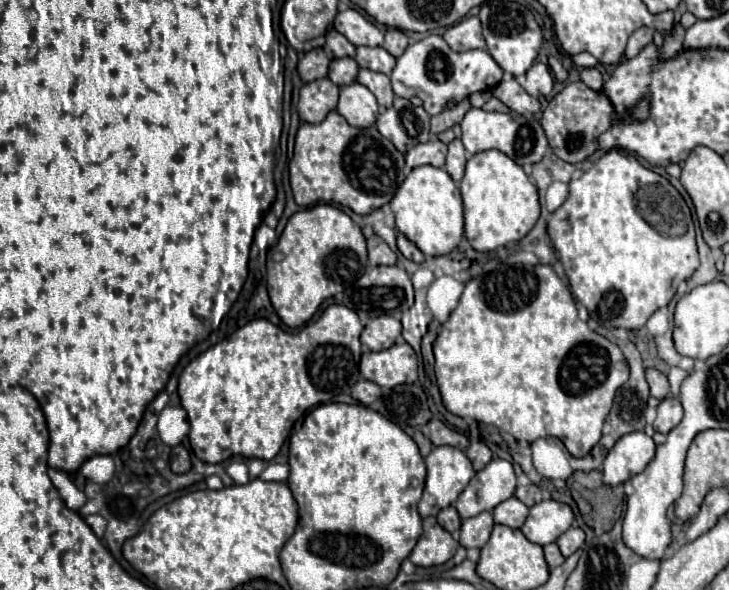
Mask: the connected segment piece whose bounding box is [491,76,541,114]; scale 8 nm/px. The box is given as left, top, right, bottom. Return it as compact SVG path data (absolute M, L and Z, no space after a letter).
M505 76L505 78L499 82L499 86L495 86L495 88L491 90L491 94L493 94L495 98L499 98L509 110L513 110L513 112L517 112L517 114L535 114L535 112L539 112L539 108L541 108L539 100L533 98L533 96L529 96L529 94L523 90L523 86L519 84L519 80L513 78L513 76Z

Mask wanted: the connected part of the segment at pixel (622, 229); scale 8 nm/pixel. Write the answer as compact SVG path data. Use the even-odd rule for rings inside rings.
M617 150L607 152L581 178L569 182L569 198L551 214L547 234L555 250L559 250L575 298L587 308L589 318L605 328L637 330L645 326L655 310L669 304L676 293L675 285L689 278L699 266L695 228L683 196L667 178L643 168L633 156Z

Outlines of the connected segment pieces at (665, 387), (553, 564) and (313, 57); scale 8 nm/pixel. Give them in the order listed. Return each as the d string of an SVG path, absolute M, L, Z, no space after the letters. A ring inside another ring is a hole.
M647 368L647 382L649 382L649 388L651 388L651 396L663 400L669 394L669 380L659 370Z
M547 544L545 548L545 560L547 560L547 564L549 564L549 568L557 568L559 564L563 564L563 556L561 556L561 552L559 552L559 548L557 548L557 544Z
M317 48L317 50L311 50L301 56L297 72L303 82L313 82L313 80L325 78L327 68L329 68L329 58L325 56L325 52L321 48Z

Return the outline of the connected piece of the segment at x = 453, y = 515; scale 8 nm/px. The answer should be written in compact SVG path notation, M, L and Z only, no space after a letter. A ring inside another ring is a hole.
M447 506L443 508L439 514L437 514L437 522L447 530L447 532L455 532L461 528L461 518L457 514L457 510L453 506Z

